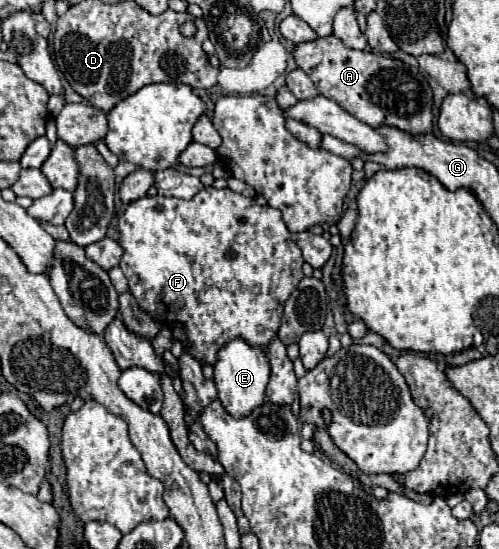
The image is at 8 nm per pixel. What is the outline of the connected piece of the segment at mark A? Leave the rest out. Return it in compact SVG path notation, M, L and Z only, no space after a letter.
M336 36L296 44L292 56L298 68L312 78L320 96L336 100L346 112L372 128L388 124L410 134L432 132L432 90L418 68L376 52L346 48Z

